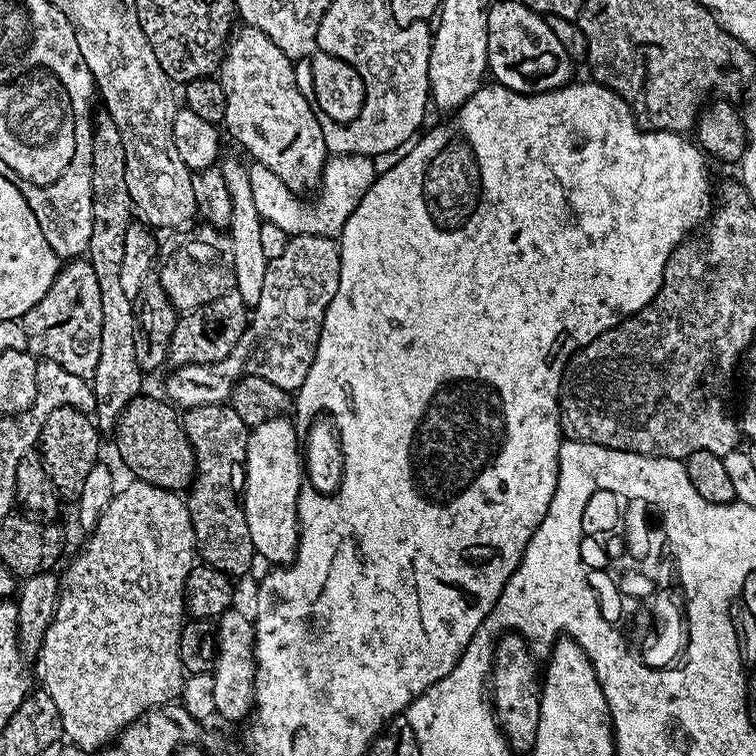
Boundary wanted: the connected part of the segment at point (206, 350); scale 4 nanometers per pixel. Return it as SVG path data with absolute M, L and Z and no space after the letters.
M235 290L222 294L222 298L214 298L214 302L206 302L206 306L198 306L177 319L168 347L168 360L176 366L181 364L210 366L226 358L230 350L234 350L234 346L246 334L249 323L250 310L246 302L242 302L242 294Z

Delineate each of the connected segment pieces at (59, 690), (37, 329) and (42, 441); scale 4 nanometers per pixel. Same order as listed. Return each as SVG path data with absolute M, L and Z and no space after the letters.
M139 482L131 483L125 488L123 485L113 495L112 500L106 506L106 510L100 515L100 521L96 523L95 528L91 529L89 536L92 537L85 542L84 549L69 562L68 569L62 572L56 613L46 630L46 638L38 653L40 668L44 671L43 691L48 692L58 708L58 714L61 716L61 730L67 743L77 748L99 750L113 743L128 725L136 723L149 708L175 701L181 695L186 679L186 673L178 654L178 642L186 619L184 611L186 578L198 556L188 506L185 497L175 491L168 491L160 489L158 486Z
M87 258L69 259L61 267L50 290L22 318L22 335L33 356L91 381L102 350L102 297L98 295L94 266Z
M69 404L50 410L40 432L38 451L44 460L46 474L50 474L50 482L65 501L79 501L86 477L101 459L100 439L101 433L89 413L81 412L79 408L71 408Z

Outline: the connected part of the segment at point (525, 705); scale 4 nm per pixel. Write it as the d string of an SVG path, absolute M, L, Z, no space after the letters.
M504 634L499 637L497 646L496 646L496 655L494 657L494 663L490 669L490 700L494 705L494 711L496 713L496 723L498 725L499 731L504 733L504 737L508 739L508 747L512 749L513 753L524 754L531 753L534 742L536 741L536 731L538 730L538 718L540 717L540 693L542 691L542 680L538 675L538 668L536 672L536 664L534 661L533 653L530 651L529 645L526 643L523 636L519 634Z

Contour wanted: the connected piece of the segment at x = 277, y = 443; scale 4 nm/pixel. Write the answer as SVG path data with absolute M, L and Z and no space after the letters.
M284 414L272 416L249 431L244 463L244 513L250 542L272 566L291 564L300 541L298 470L302 441L296 436L296 424L288 418Z

